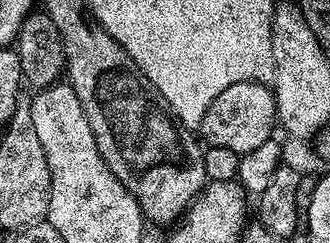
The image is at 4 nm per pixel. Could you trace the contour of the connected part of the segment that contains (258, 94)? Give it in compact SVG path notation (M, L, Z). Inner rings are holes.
M242 82L241 84L229 84L221 96L209 104L205 116L201 120L198 133L207 146L217 148L233 148L233 152L245 155L253 152L265 144L265 140L273 137L273 131L277 126L275 113L275 96L270 85L262 82Z

